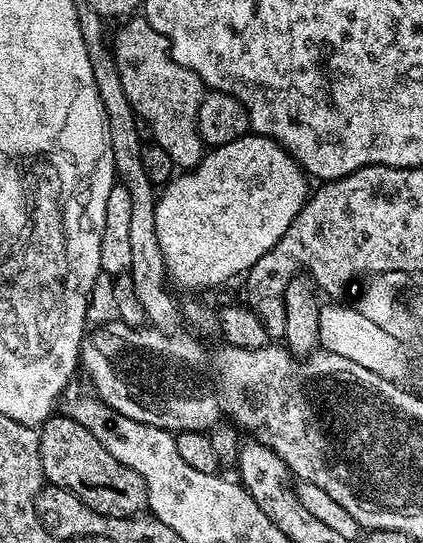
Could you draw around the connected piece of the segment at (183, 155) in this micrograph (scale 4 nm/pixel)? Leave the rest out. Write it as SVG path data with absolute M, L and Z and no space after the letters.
M128 18L116 32L116 69L126 90L132 111L152 131L151 139L176 163L177 169L191 170L204 157L206 145L198 130L198 114L206 95L206 85L198 74L172 57L172 46L143 18Z

